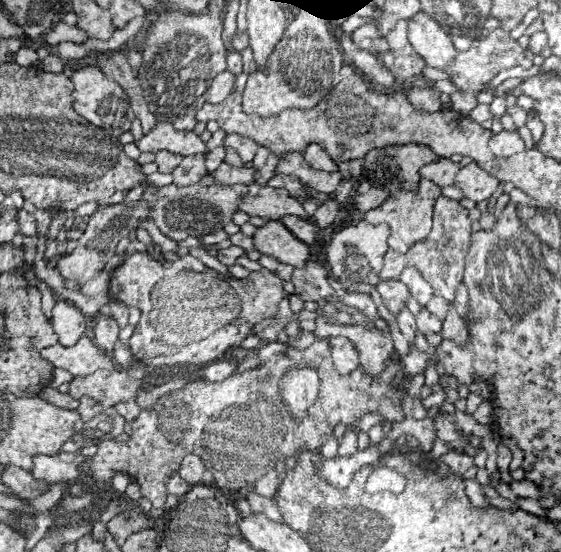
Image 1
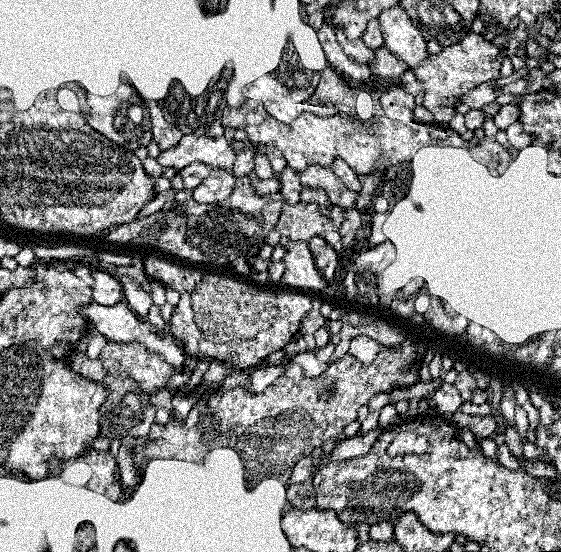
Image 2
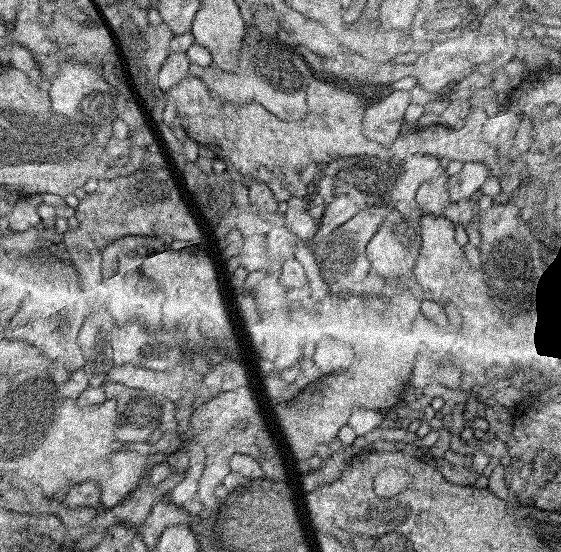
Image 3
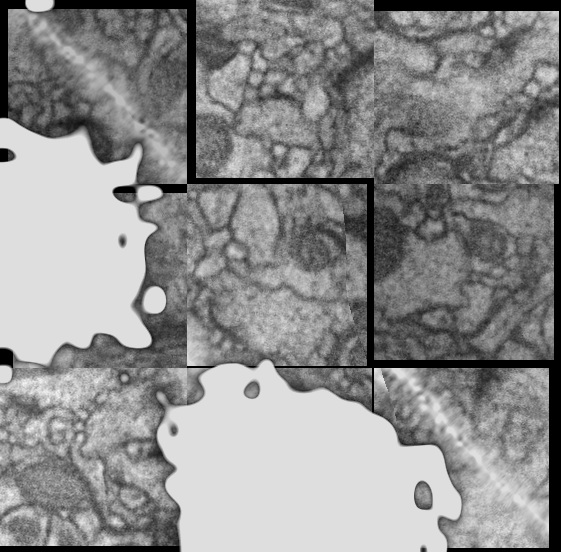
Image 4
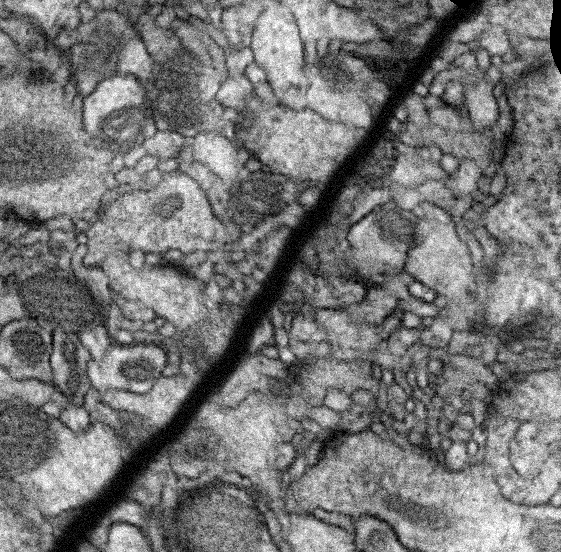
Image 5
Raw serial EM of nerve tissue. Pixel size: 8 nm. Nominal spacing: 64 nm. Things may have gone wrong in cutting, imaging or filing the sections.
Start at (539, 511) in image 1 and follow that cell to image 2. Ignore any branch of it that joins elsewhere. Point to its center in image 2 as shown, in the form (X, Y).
(540, 469)

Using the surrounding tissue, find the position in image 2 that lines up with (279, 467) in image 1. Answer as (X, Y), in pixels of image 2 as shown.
(311, 455)

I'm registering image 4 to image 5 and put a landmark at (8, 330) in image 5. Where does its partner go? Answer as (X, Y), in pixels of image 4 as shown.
(7, 519)

